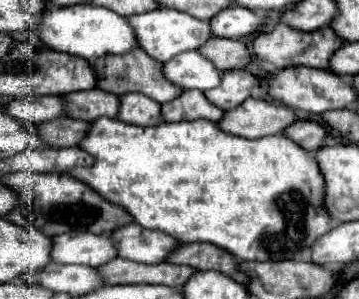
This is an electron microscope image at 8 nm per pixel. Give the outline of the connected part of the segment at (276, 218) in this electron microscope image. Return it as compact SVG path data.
M100 117L98 121L90 123L90 137L86 137L86 141L82 141L82 145L78 145L80 149L86 149L86 153L90 153L94 157L94 165L92 167L82 167L82 169L70 169L68 175L72 175L74 179L90 185L98 195L102 195L106 201L116 203L120 207L124 207L132 219L142 225L144 229L154 229L154 231L162 231L170 237L174 237L178 243L194 243L194 241L206 241L212 245L218 245L220 249L226 249L228 253L232 253L238 261L284 261L284 259L306 259L310 245L322 237L324 233L328 233L334 227L334 221L328 217L326 209L322 207L322 195L324 195L324 179L322 173L314 161L314 157L304 151L302 147L298 147L294 141L286 139L284 135L270 135L270 137L260 137L260 139L244 139L244 137L236 137L236 135L228 135L224 131L218 129L216 123L210 123L206 119L198 119L198 121L180 121L180 123L160 123L156 127L136 127L136 125L128 125L122 123L118 119L106 119Z

